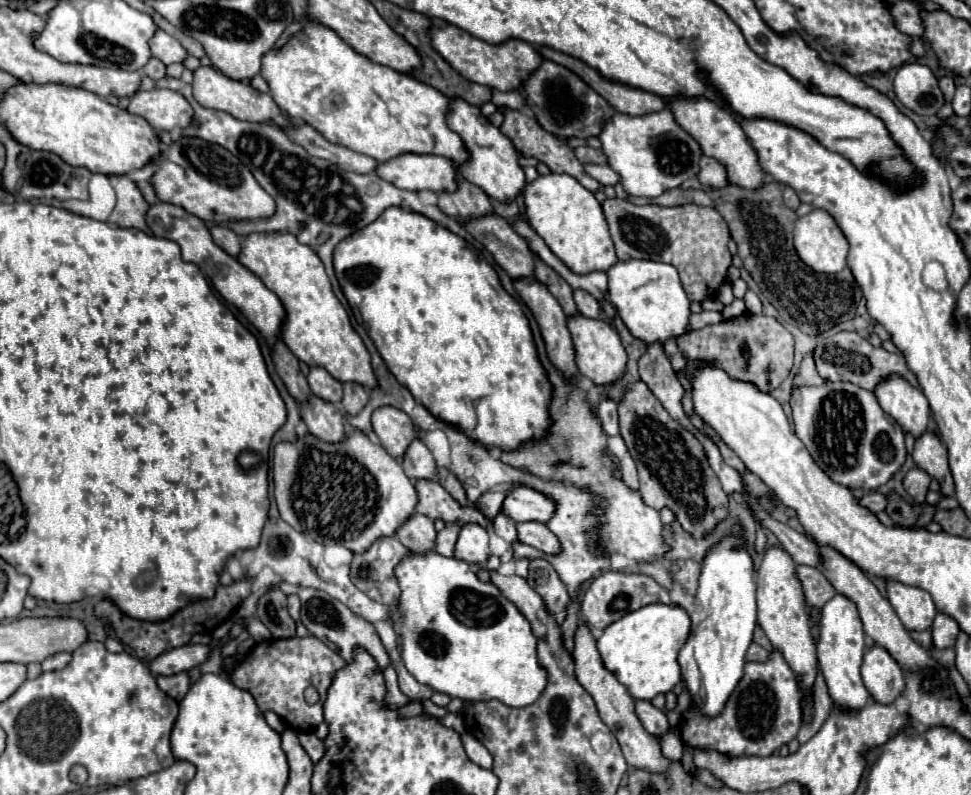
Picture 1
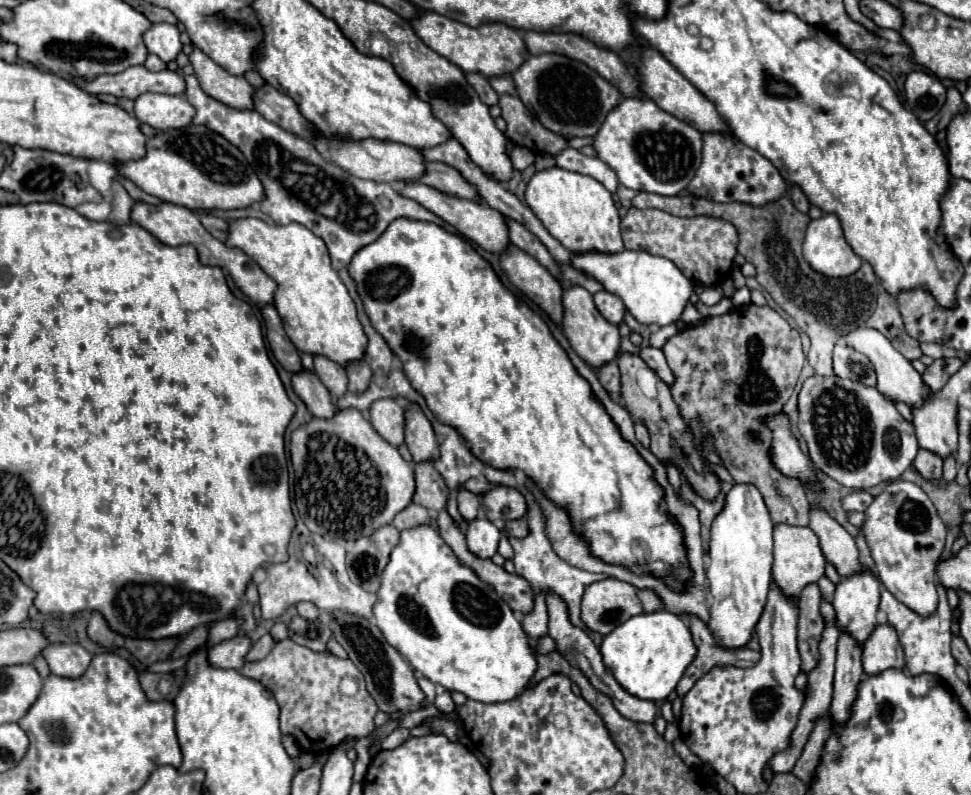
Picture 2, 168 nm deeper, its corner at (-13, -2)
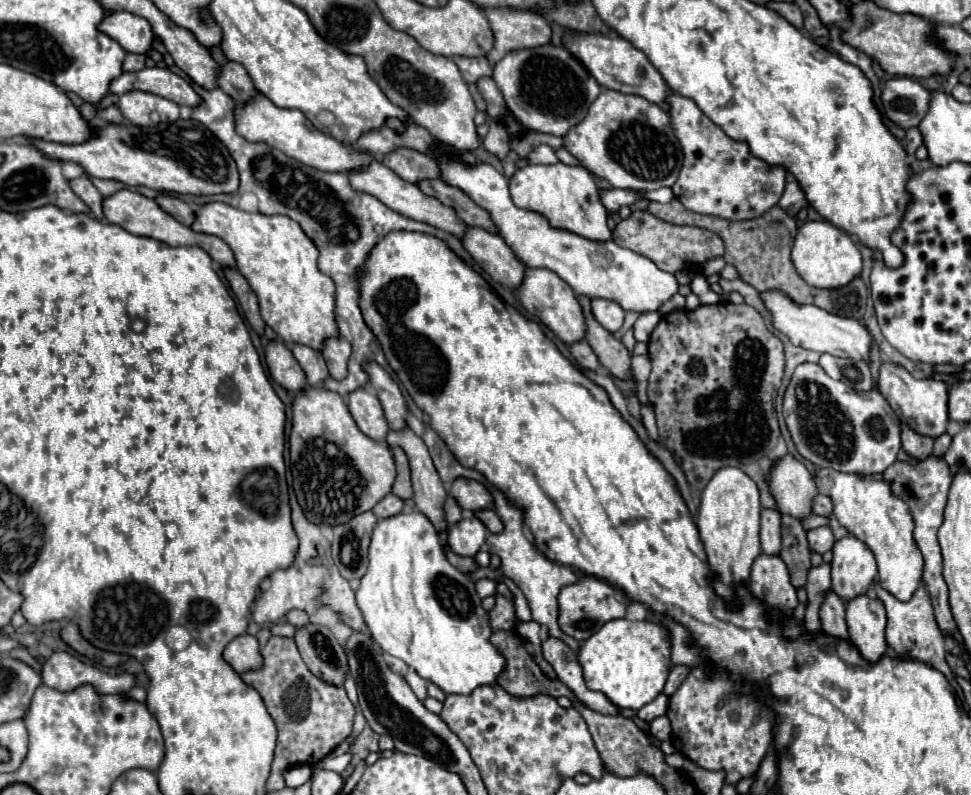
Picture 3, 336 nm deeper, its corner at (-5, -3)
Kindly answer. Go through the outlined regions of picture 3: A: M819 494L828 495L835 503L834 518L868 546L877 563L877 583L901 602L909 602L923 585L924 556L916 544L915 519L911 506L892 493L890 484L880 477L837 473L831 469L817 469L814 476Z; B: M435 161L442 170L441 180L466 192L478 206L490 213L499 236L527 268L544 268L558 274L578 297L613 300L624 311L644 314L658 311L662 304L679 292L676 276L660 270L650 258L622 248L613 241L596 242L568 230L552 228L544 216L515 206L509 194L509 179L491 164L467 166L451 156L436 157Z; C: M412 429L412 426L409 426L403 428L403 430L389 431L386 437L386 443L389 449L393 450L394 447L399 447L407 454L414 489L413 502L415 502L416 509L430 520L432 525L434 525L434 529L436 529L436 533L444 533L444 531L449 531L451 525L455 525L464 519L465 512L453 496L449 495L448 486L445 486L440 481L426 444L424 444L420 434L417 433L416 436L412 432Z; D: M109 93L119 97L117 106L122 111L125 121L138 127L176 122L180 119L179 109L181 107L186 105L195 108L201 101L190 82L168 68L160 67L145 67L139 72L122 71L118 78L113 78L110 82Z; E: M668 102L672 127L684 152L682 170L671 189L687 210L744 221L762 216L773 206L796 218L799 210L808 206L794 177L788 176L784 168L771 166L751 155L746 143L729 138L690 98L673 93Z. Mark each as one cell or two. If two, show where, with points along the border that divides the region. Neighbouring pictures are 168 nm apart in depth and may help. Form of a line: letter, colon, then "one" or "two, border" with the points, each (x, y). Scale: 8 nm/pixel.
A: one
B: one
C: two, border (448, 494), (444, 500), (443, 509), (445, 519), (450, 525)
D: two, border (118, 96), (125, 91), (139, 89), (170, 99), (179, 108)
E: two, border (788, 176), (783, 191), (777, 205)

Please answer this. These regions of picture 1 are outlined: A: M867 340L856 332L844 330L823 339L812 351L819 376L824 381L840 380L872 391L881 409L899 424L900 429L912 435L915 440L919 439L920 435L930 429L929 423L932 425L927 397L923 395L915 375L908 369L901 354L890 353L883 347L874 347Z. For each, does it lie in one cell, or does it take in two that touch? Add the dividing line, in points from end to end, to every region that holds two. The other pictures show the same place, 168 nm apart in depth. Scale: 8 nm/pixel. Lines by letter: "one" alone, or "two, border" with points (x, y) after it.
A: two, border (917, 386), (912, 386), (901, 375), (891, 374), (874, 391)

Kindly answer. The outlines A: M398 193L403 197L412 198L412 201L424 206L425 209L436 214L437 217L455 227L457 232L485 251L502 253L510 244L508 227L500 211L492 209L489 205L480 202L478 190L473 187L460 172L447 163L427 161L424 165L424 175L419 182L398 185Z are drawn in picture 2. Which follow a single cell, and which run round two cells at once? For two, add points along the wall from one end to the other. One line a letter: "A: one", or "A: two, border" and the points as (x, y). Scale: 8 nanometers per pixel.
A: two, border (419, 182), (423, 182), (448, 194), (479, 202)

